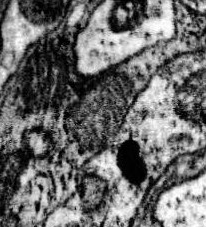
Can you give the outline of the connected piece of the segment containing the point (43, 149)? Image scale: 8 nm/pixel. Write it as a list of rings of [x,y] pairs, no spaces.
[[[31,131],[31,133],[27,135],[25,141],[27,141],[27,145],[29,145],[29,149],[31,149],[31,153],[33,153],[35,157],[47,155],[49,145],[51,145],[49,137],[47,137],[45,133],[41,133],[41,131]]]

